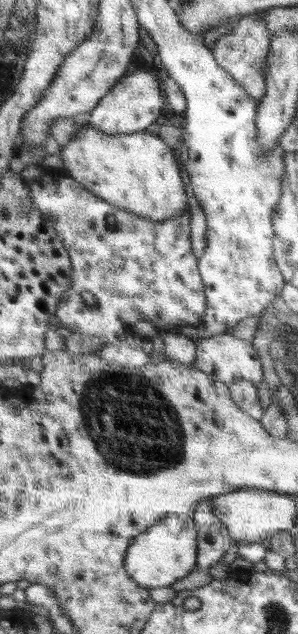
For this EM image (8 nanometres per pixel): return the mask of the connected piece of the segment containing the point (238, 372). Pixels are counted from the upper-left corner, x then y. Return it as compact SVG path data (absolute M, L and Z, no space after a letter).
M223 334L197 341L196 347L197 355L191 366L197 367L199 371L205 371L207 375L211 375L221 383L230 387L239 380L247 380L257 386L262 381L263 365L259 362L259 354L251 341Z

